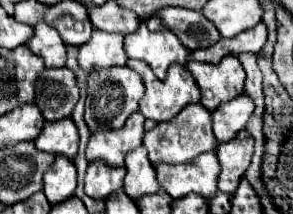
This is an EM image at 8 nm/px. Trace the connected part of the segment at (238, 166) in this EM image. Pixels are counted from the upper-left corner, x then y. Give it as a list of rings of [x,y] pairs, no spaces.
[[[245,131],[235,137],[235,141],[221,143],[217,151],[219,163],[221,163],[221,173],[217,187],[225,193],[233,193],[245,175],[251,157],[253,157],[253,137],[249,137]]]

